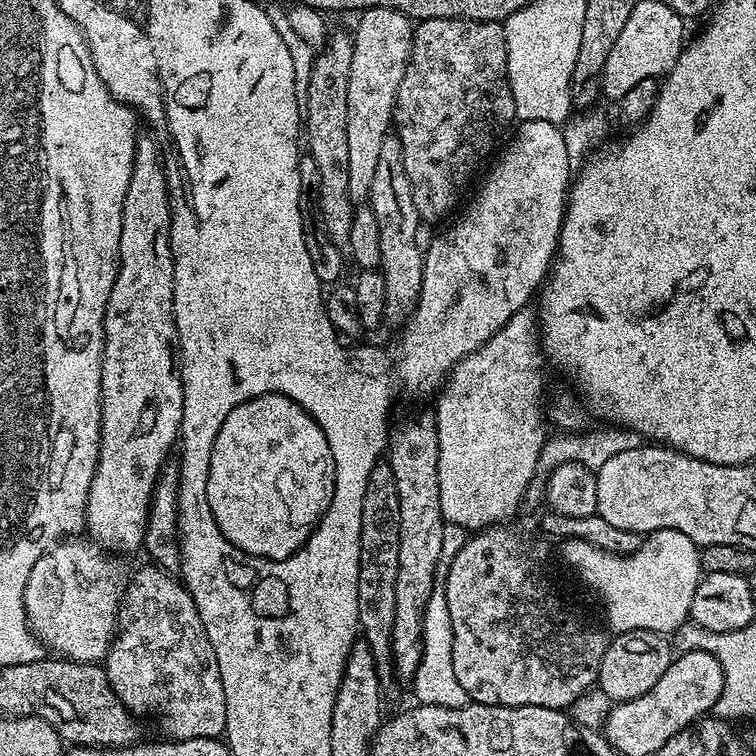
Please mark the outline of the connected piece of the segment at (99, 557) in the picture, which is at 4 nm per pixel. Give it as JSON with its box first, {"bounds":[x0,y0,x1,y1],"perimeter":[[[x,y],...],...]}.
{"bounds":[24,538,126,664],"perimeter":[[[65,538],[52,545],[48,551],[34,562],[30,578],[24,591],[24,609],[28,615],[28,625],[40,639],[45,649],[53,648],[65,660],[81,660],[83,664],[95,664],[108,655],[108,647],[116,635],[120,601],[124,599],[126,574],[124,568],[100,544],[88,538]]]}

